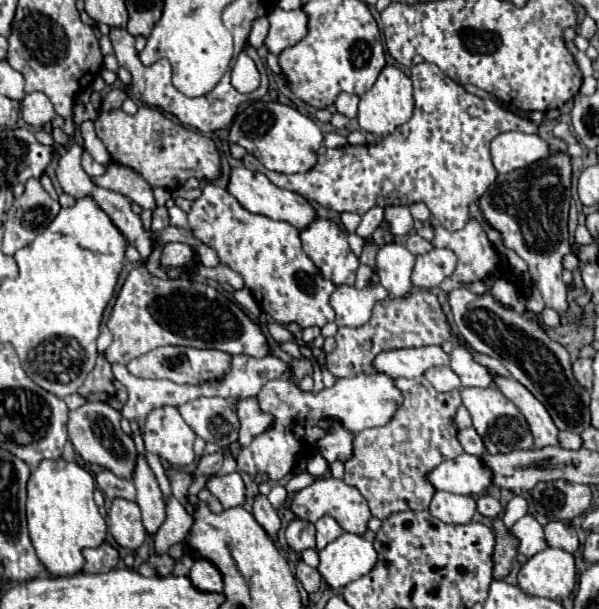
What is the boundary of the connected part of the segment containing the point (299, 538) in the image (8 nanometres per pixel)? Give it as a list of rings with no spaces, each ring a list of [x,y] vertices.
[[[293,518],[291,524],[285,530],[285,538],[287,538],[287,544],[295,552],[315,548],[315,526],[311,522],[307,522],[307,520]]]

